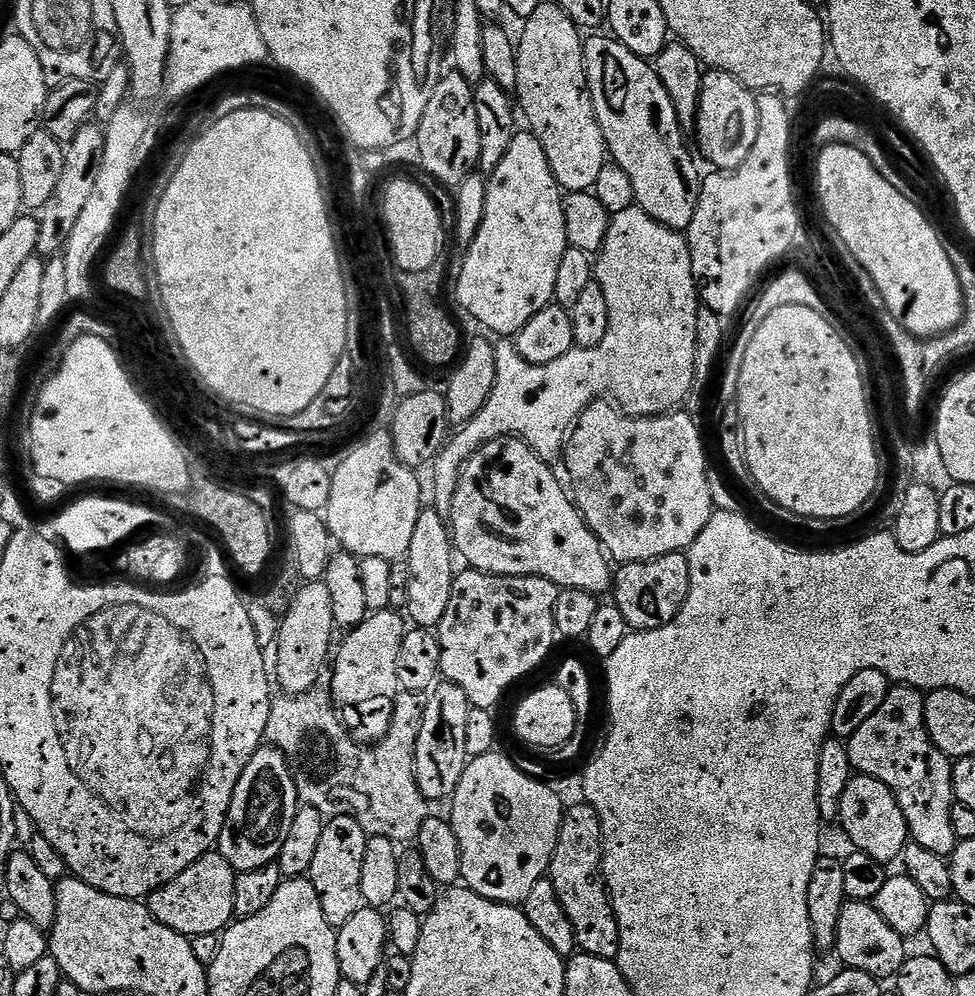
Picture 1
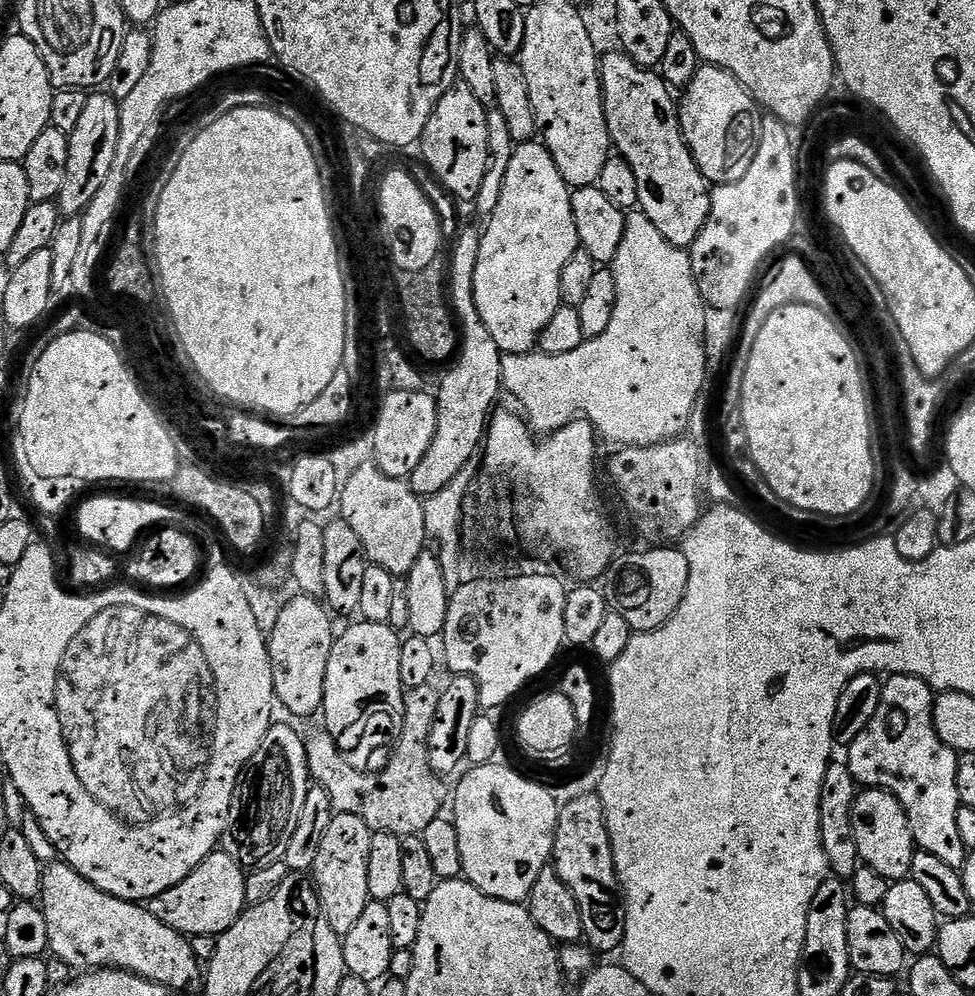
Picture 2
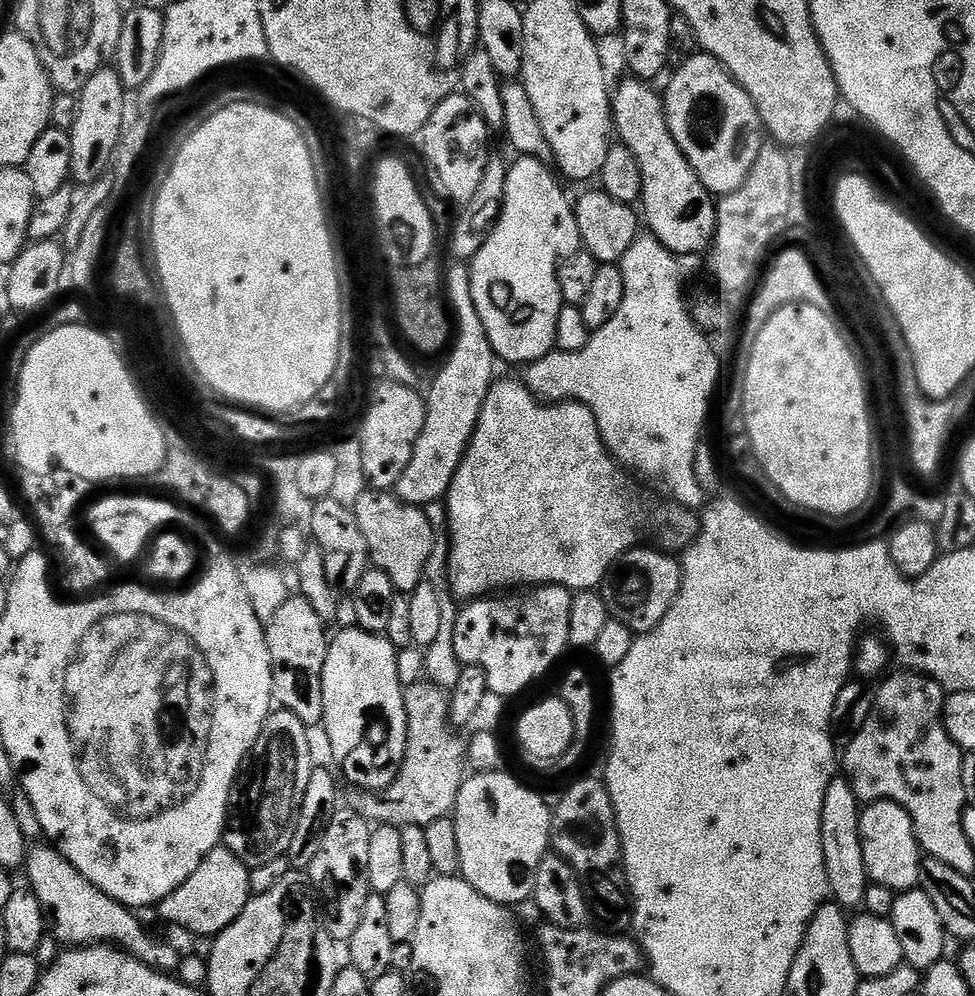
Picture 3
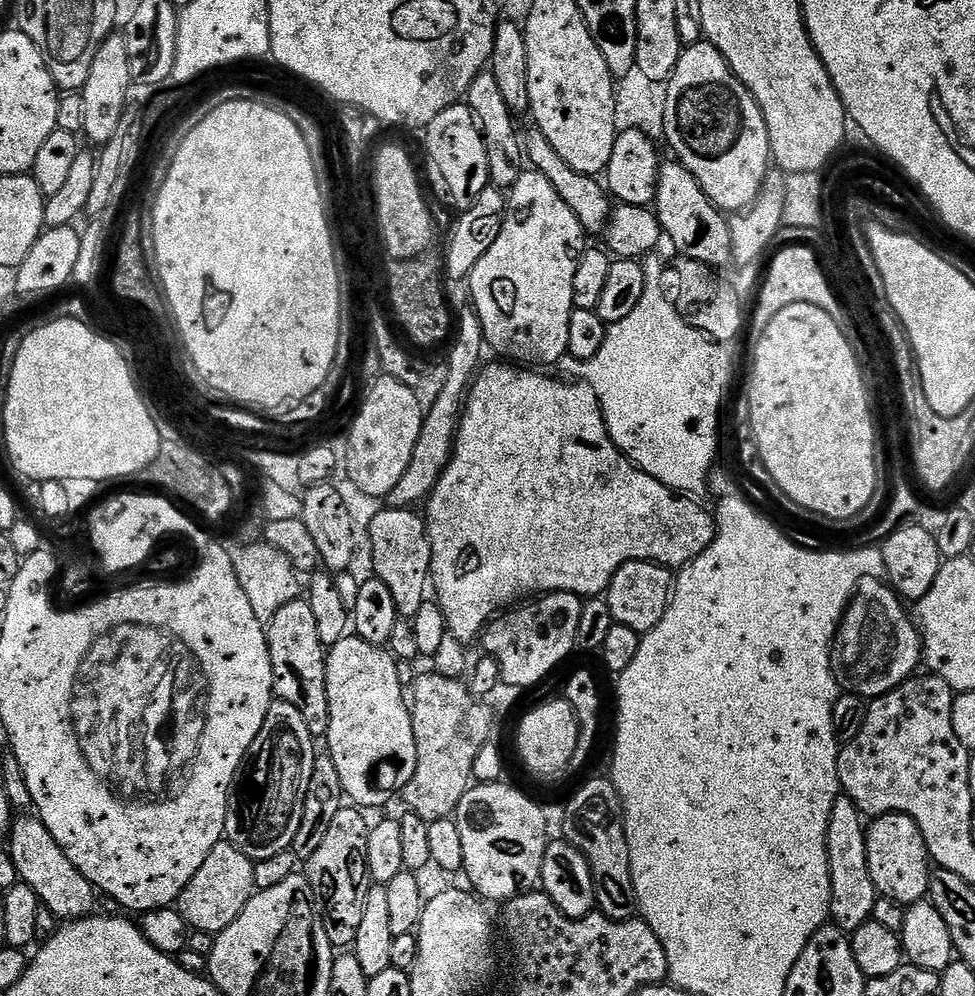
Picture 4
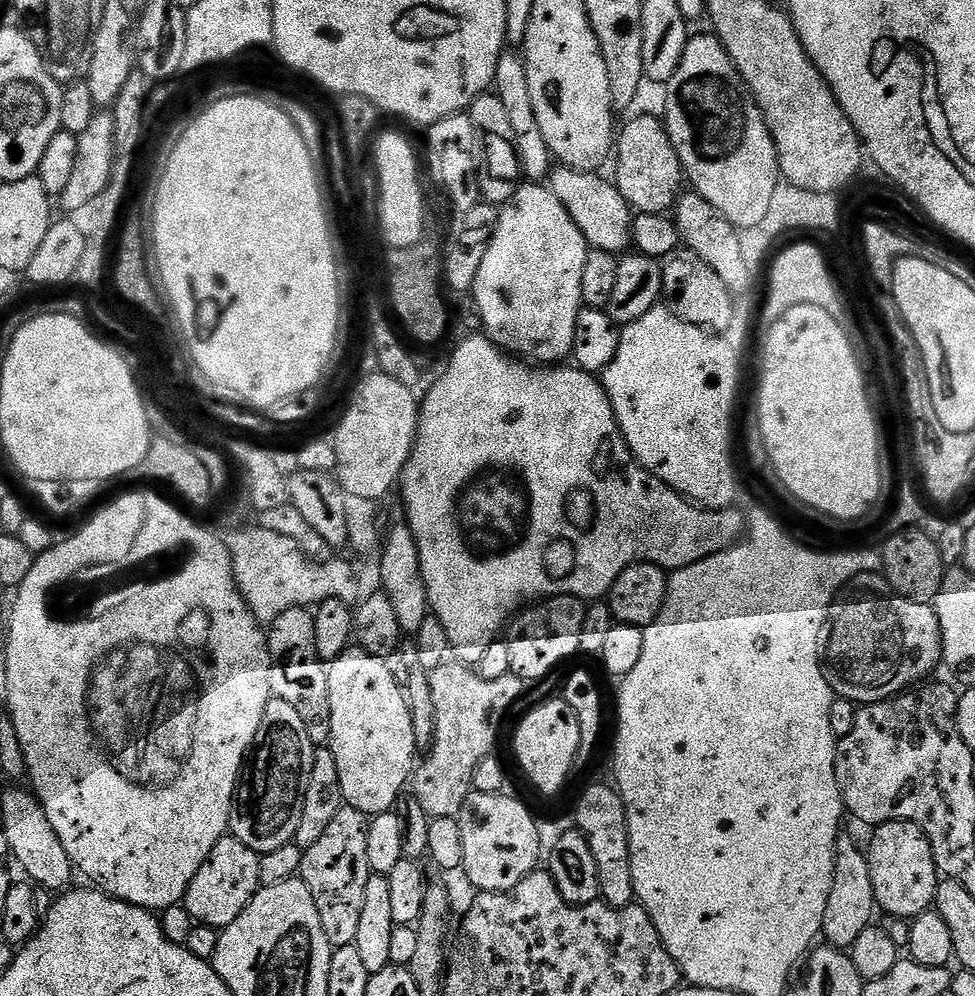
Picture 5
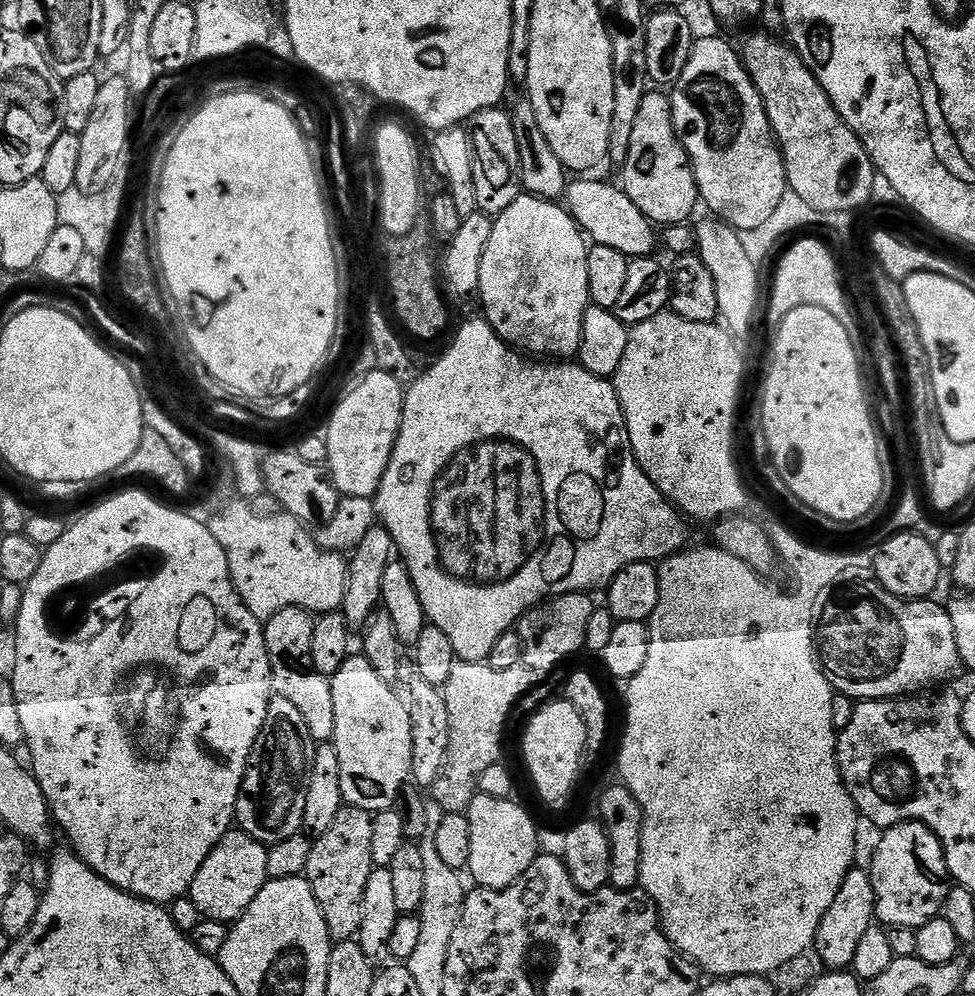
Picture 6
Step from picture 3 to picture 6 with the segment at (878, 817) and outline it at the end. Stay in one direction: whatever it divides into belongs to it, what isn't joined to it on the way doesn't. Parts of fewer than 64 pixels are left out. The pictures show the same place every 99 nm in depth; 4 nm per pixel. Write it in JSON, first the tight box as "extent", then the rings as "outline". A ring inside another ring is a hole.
{"extent":[872,824,950,928],"outline":[[[896,824],[887,829],[872,856],[876,920],[888,928],[920,928],[941,915],[950,877],[940,839],[924,824]]]}

